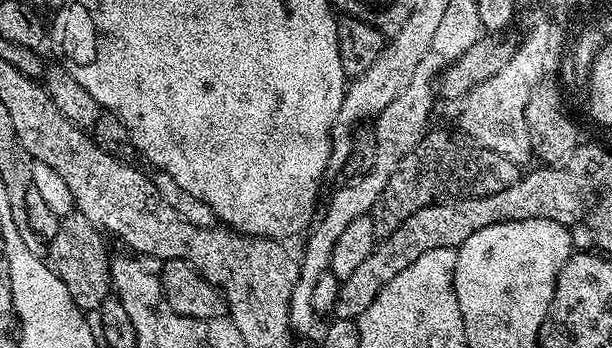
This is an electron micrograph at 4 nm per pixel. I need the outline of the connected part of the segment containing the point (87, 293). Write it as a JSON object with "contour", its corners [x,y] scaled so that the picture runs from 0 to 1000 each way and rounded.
{"contour":[[[119,609],[109,626],[98,629],[95,670],[75,707],[75,750],[101,816],[114,839],[121,874],[134,894],[162,891],[163,876],[180,853],[180,802],[176,767],[180,727],[170,710],[172,675],[141,621]]]}

